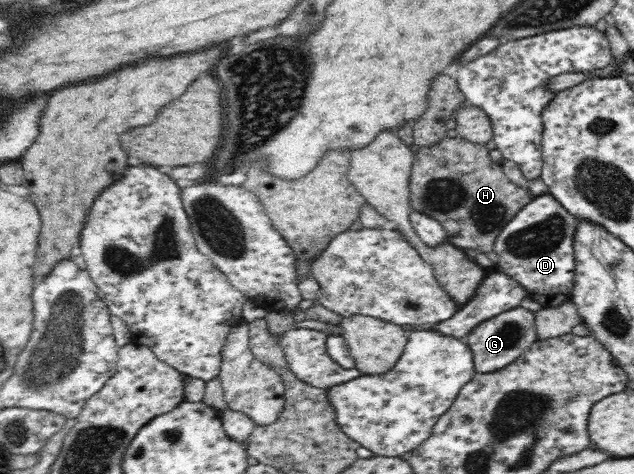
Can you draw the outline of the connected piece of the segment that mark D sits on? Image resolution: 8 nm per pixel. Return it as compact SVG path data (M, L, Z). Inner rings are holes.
M551 193L531 199L508 222L494 242L494 256L511 252L522 258L521 264L505 264L497 270L509 274L522 283L527 296L545 308L559 306L570 300L575 274L574 243L575 216Z

